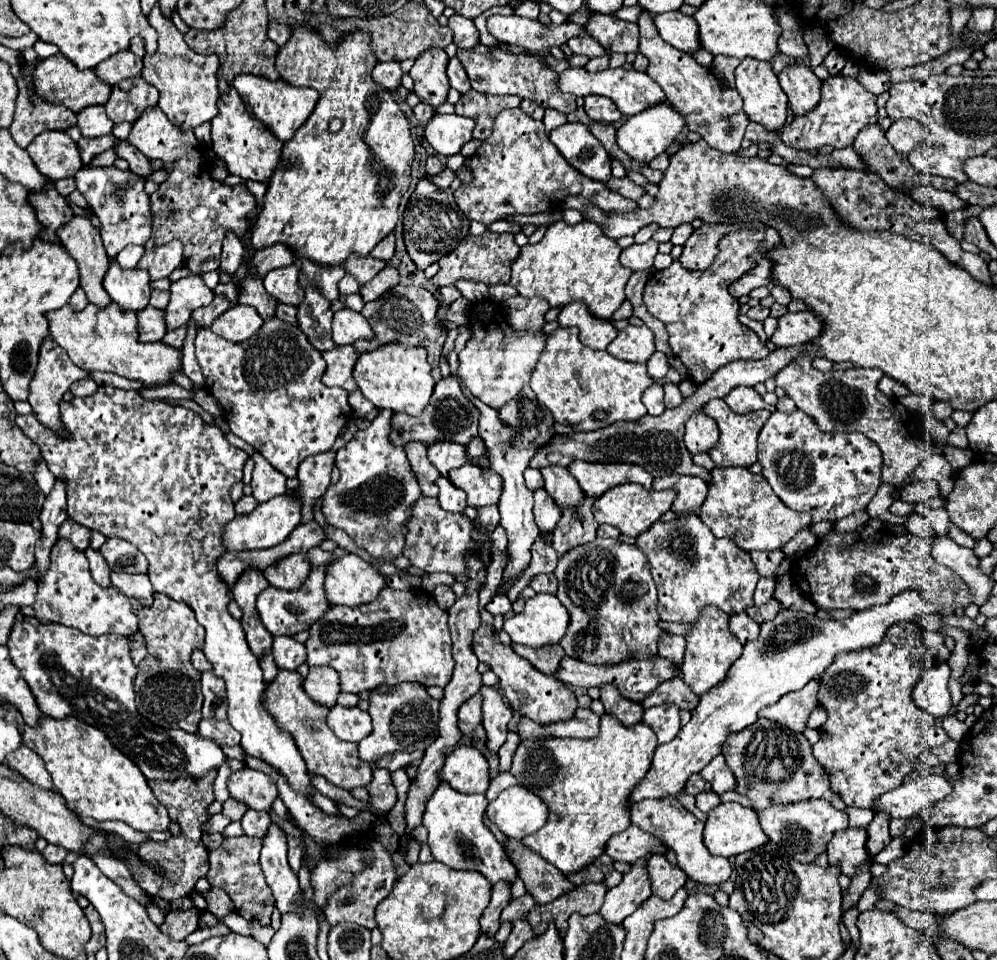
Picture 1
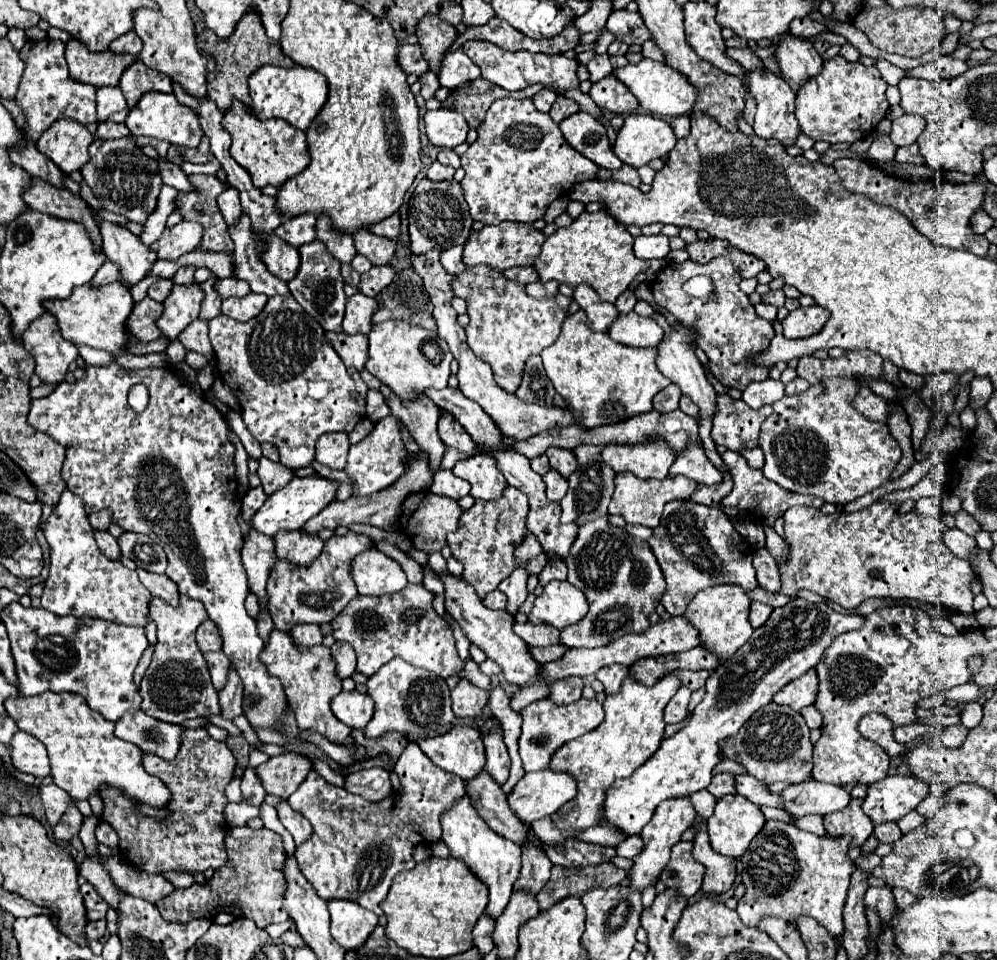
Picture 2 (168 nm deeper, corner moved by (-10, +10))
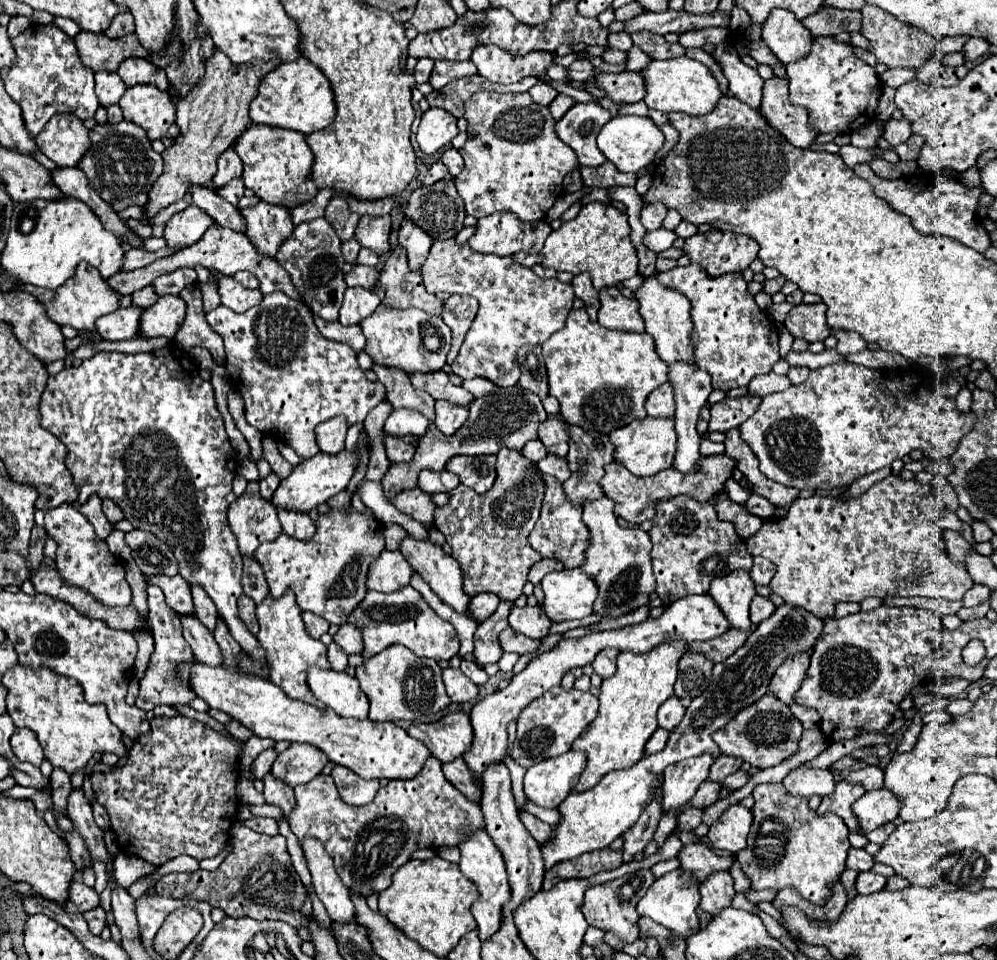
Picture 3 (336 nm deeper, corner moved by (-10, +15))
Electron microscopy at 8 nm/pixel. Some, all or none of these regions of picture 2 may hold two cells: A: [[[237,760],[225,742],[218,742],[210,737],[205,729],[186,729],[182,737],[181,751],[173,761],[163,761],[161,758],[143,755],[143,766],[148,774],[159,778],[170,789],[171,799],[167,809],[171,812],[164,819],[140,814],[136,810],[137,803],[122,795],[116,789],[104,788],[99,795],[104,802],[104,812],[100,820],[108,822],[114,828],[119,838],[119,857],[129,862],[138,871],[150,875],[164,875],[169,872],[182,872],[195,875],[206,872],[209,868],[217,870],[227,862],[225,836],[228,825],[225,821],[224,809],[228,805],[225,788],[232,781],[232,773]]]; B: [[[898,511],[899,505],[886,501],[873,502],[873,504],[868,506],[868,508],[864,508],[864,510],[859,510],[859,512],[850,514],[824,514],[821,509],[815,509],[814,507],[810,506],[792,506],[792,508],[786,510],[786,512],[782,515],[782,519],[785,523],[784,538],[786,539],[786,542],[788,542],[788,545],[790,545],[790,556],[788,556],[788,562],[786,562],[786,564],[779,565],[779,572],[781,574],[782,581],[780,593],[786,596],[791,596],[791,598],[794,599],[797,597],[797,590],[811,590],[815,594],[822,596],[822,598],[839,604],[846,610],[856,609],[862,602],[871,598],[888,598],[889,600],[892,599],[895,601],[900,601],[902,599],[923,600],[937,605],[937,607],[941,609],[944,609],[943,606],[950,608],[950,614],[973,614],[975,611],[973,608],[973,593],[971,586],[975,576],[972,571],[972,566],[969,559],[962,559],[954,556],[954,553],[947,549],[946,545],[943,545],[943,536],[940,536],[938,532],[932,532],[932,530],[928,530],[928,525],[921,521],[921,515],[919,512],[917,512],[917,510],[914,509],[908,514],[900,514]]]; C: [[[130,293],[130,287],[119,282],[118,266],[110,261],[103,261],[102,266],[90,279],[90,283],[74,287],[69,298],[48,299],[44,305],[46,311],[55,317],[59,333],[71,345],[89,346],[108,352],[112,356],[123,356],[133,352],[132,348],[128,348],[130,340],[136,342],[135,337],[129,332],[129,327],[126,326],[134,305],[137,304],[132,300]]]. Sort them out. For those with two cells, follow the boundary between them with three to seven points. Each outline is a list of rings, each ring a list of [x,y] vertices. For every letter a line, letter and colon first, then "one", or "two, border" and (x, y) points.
A: one
B: one
C: two, border (118, 281), (98, 286), (88, 283)

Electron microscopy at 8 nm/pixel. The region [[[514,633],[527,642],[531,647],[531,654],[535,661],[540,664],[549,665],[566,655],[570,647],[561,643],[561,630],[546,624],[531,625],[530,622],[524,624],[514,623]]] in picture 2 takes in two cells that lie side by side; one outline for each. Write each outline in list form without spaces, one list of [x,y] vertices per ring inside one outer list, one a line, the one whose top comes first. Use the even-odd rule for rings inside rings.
[[[527,621],[524,624],[515,622],[513,629],[514,633],[533,649],[545,649],[545,647],[561,643],[561,630],[554,626],[531,625]]]
[[[562,643],[557,645],[552,645],[545,647],[545,649],[531,649],[531,654],[535,661],[540,664],[549,665],[550,662],[556,662],[560,658],[566,655],[566,652],[571,650],[570,647],[562,645]]]

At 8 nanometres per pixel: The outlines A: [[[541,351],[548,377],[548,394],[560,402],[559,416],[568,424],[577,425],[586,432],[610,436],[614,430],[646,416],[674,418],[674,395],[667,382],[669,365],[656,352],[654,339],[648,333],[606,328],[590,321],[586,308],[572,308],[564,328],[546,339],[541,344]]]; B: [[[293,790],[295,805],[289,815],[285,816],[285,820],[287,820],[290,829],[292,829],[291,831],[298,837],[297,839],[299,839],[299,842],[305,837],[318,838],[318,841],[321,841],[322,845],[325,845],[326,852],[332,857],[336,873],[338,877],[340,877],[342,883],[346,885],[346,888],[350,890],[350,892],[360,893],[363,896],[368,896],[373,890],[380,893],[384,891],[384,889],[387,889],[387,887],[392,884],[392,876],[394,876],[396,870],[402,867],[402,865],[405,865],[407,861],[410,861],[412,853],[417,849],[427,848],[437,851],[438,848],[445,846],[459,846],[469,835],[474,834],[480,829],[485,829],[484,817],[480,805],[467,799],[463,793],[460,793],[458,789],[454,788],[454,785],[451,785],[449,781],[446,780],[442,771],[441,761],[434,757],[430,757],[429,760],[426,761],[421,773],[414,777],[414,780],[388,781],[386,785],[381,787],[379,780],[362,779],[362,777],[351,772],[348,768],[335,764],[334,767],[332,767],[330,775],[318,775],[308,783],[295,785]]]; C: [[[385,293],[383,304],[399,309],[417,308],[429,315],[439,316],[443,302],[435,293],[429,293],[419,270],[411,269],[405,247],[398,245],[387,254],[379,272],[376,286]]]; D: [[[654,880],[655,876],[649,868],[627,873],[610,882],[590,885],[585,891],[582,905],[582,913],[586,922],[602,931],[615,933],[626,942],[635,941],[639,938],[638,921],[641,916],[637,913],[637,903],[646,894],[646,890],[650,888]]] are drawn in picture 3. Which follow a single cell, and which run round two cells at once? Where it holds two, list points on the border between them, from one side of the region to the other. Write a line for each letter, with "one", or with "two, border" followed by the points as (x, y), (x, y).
A: two, border (666, 382), (655, 388), (645, 399), (644, 407), (647, 415)
B: two, border (330, 775), (339, 796), (352, 805), (361, 805), (369, 802), (380, 785)
C: one
D: one

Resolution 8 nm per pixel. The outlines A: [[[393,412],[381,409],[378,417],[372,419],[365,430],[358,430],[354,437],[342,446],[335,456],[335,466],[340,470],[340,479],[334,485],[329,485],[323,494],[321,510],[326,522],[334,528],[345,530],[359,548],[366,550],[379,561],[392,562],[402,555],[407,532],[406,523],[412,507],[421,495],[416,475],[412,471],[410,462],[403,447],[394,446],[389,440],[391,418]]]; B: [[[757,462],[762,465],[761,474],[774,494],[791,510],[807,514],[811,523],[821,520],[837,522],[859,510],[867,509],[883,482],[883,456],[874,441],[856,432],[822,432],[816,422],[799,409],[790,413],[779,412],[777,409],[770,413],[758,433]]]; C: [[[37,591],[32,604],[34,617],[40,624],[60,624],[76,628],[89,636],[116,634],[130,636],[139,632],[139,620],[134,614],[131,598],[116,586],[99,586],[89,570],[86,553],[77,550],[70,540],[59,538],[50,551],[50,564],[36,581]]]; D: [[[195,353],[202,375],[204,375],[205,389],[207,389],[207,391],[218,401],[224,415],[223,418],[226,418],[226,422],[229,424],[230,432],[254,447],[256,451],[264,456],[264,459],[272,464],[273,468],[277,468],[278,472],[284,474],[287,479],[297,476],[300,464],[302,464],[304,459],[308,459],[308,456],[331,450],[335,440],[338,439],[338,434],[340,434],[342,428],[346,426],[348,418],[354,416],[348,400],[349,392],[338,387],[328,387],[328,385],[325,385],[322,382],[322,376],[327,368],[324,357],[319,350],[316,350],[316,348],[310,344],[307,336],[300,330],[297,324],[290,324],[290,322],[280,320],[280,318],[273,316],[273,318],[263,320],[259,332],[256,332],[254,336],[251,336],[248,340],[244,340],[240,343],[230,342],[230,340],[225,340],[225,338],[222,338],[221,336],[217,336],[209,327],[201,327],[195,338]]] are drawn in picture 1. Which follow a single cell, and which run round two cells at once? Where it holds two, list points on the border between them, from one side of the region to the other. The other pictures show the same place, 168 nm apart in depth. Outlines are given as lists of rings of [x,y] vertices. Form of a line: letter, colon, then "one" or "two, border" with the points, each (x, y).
A: one
B: one
C: one
D: one

